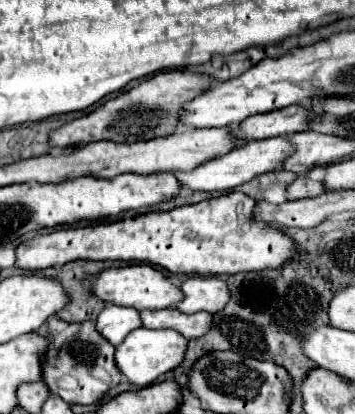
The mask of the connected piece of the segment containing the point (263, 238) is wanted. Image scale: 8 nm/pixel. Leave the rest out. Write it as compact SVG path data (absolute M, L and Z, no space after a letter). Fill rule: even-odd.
M233 191L229 197L175 207L171 211L143 213L137 217L101 223L95 227L59 229L37 235L17 247L17 267L39 271L69 261L149 261L171 273L235 275L281 267L295 255L293 241L281 231L251 219L255 201Z

